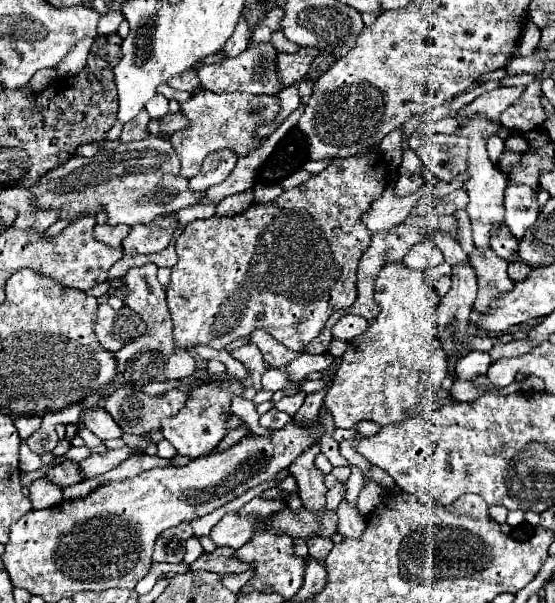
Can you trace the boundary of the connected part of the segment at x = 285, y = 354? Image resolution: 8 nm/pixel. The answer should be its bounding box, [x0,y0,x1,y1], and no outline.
[250,330,302,368]

